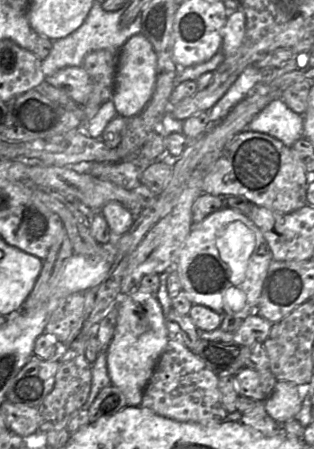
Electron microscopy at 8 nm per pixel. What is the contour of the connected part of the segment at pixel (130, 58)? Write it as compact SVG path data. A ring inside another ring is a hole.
M142 33L132 36L118 53L114 92L110 100L115 105L117 114L126 119L140 114L152 98L156 78L157 56L152 44Z

